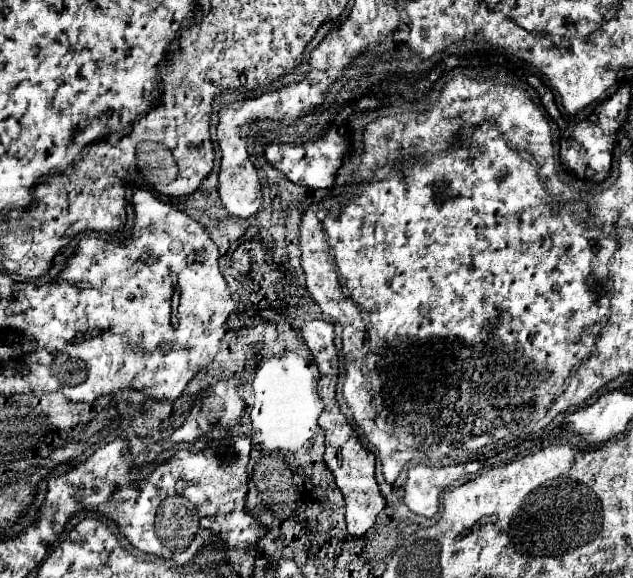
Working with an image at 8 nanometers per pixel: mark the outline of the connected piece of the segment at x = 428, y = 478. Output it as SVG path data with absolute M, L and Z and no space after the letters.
M426 467L408 469L404 485L404 503L416 515L432 517L440 505L440 493L462 477L462 467Z

